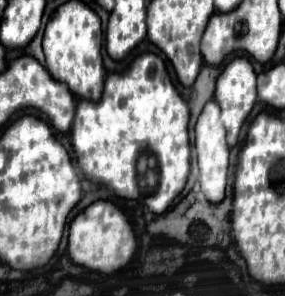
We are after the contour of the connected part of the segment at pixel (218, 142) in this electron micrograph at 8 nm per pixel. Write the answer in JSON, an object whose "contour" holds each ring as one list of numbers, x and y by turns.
{"contour":[[214,101,206,103,194,131,202,191,210,203,220,203,226,197,230,149,226,143,226,129]]}

